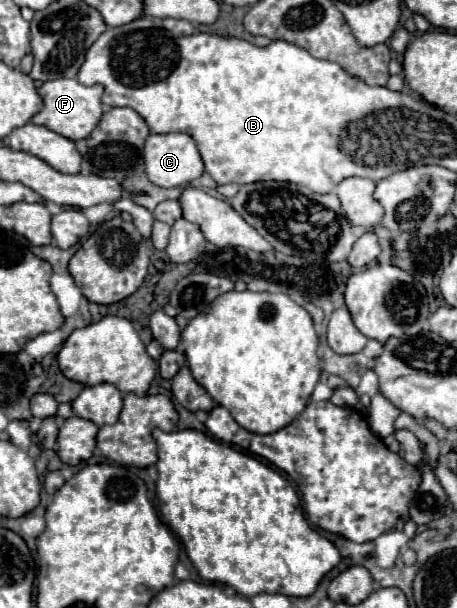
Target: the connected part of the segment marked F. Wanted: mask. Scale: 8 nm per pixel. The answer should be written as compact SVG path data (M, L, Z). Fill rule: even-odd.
M60 78L60 80L50 80L44 82L38 88L38 94L44 100L44 110L38 112L32 122L46 126L58 134L62 134L64 138L76 142L82 138L88 138L92 128L96 128L96 124L100 122L100 116L104 112L102 106L102 92L104 88L100 88L100 84L94 86L84 86L78 80L70 80L70 78Z

